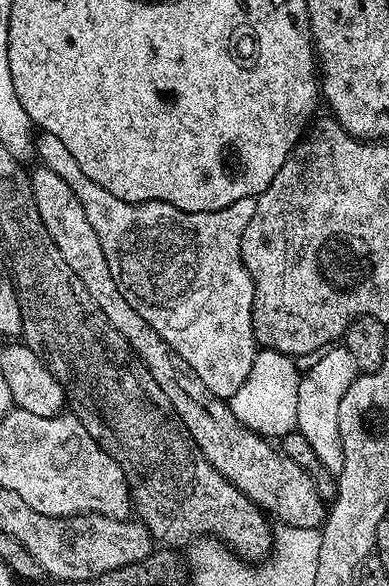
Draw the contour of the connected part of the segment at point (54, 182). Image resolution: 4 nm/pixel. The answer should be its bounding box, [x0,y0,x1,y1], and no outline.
[29,164,327,529]

